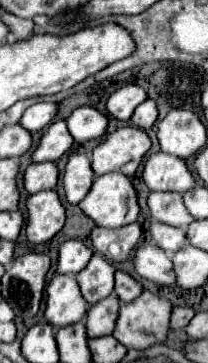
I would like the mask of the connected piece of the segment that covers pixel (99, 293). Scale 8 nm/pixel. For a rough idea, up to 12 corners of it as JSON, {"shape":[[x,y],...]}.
{"shape":[[95,253],[77,273],[89,305],[115,289],[115,267]]}

